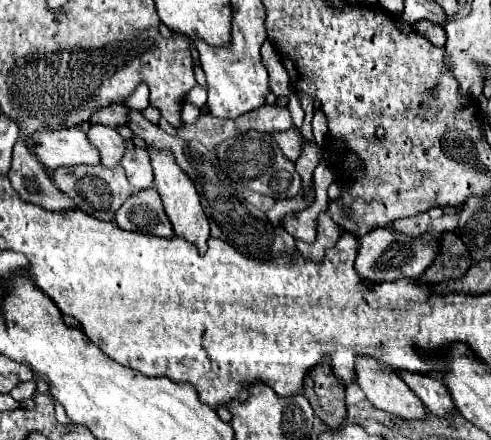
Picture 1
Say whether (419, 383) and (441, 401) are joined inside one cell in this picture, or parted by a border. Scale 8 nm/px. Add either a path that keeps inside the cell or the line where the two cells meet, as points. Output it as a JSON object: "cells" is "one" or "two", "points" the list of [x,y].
{"cells":"one","points":[[422,393],[428,400]]}

